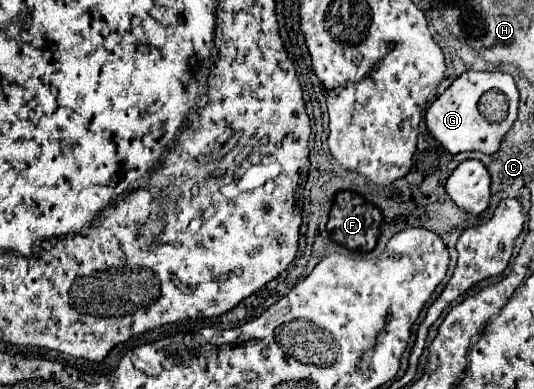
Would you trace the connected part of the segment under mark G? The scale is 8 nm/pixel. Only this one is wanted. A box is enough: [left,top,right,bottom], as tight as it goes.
[426,71,518,155]

